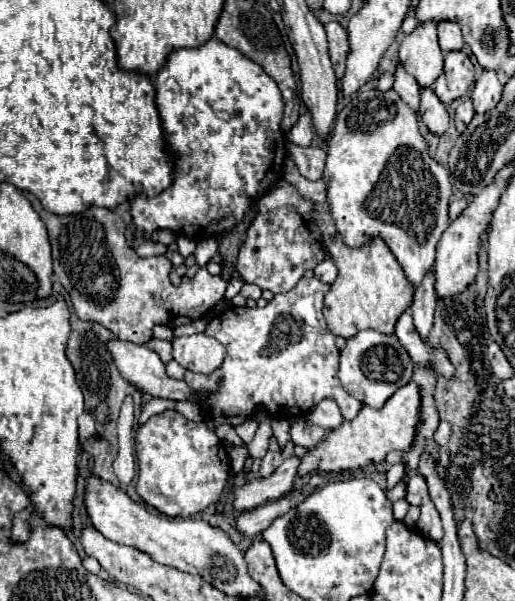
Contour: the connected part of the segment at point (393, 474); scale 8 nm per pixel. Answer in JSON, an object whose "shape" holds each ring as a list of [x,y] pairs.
{"shape":[[[403,462],[394,464],[387,472],[387,490],[392,489],[403,477],[405,464]]]}

